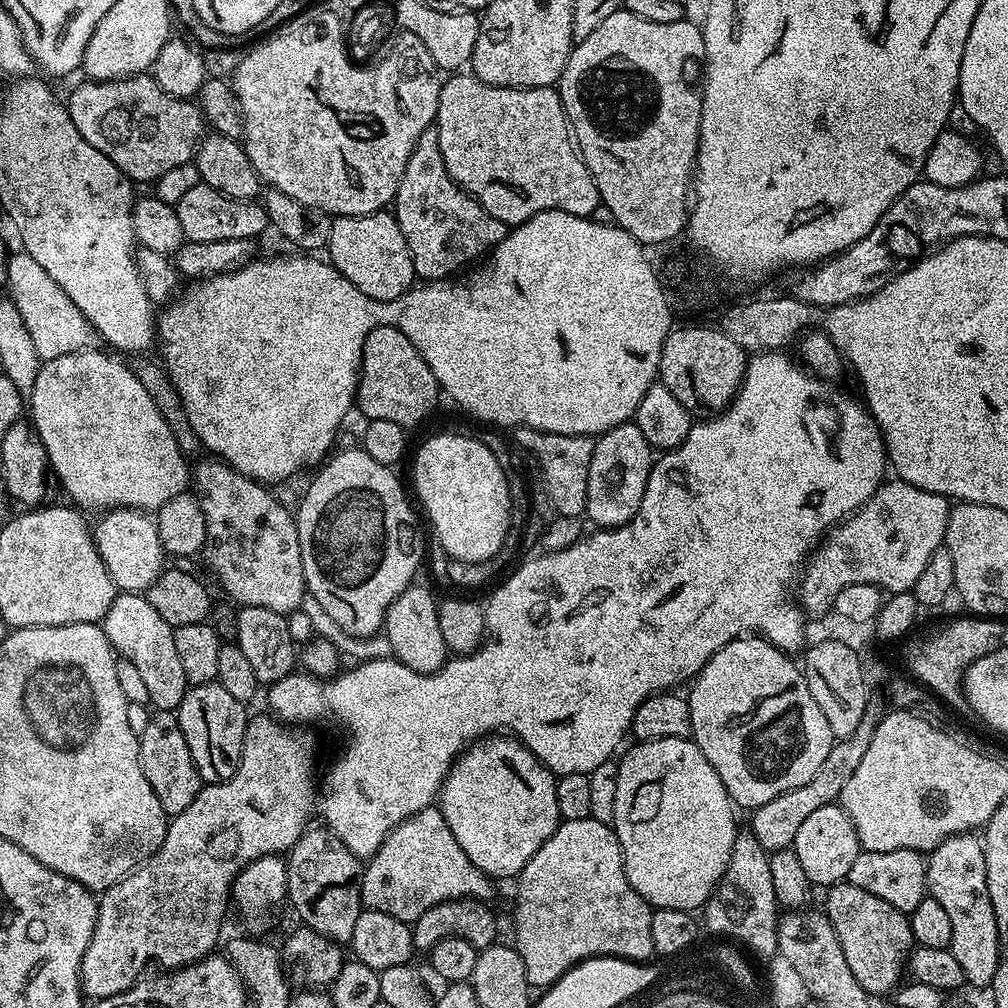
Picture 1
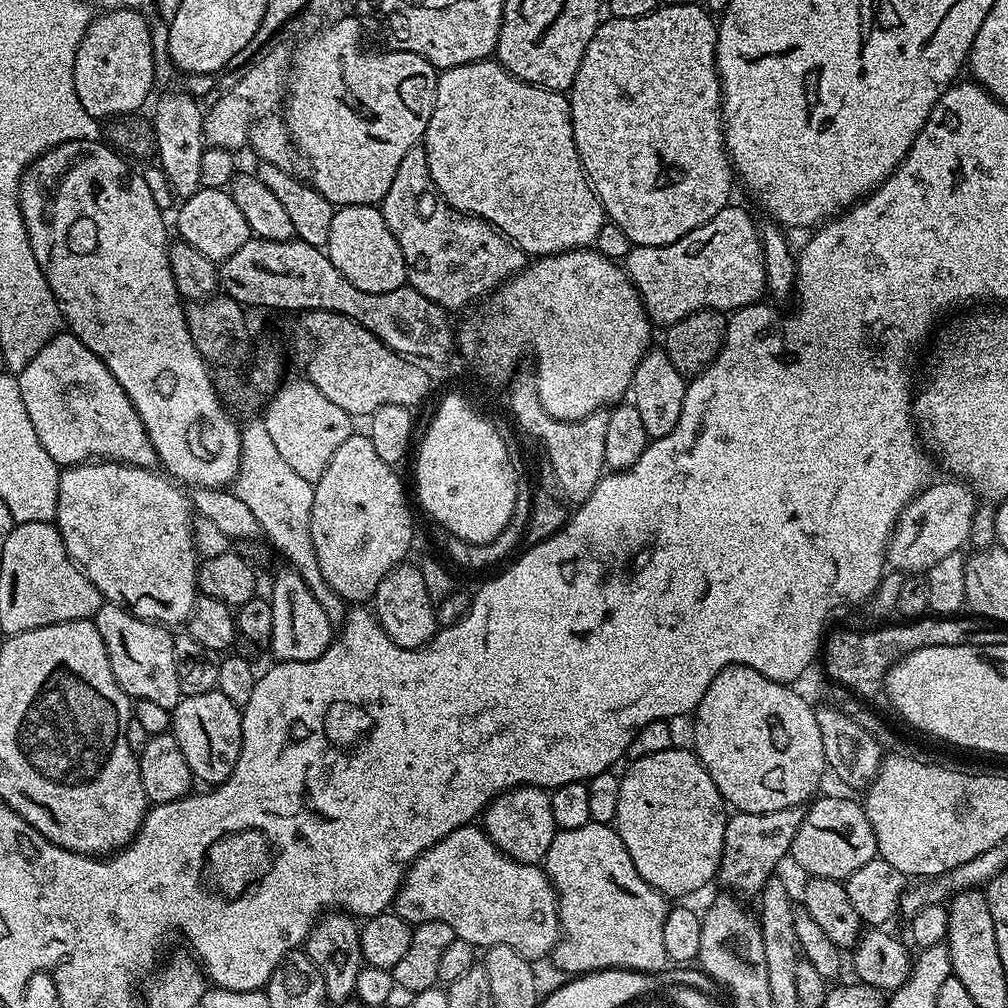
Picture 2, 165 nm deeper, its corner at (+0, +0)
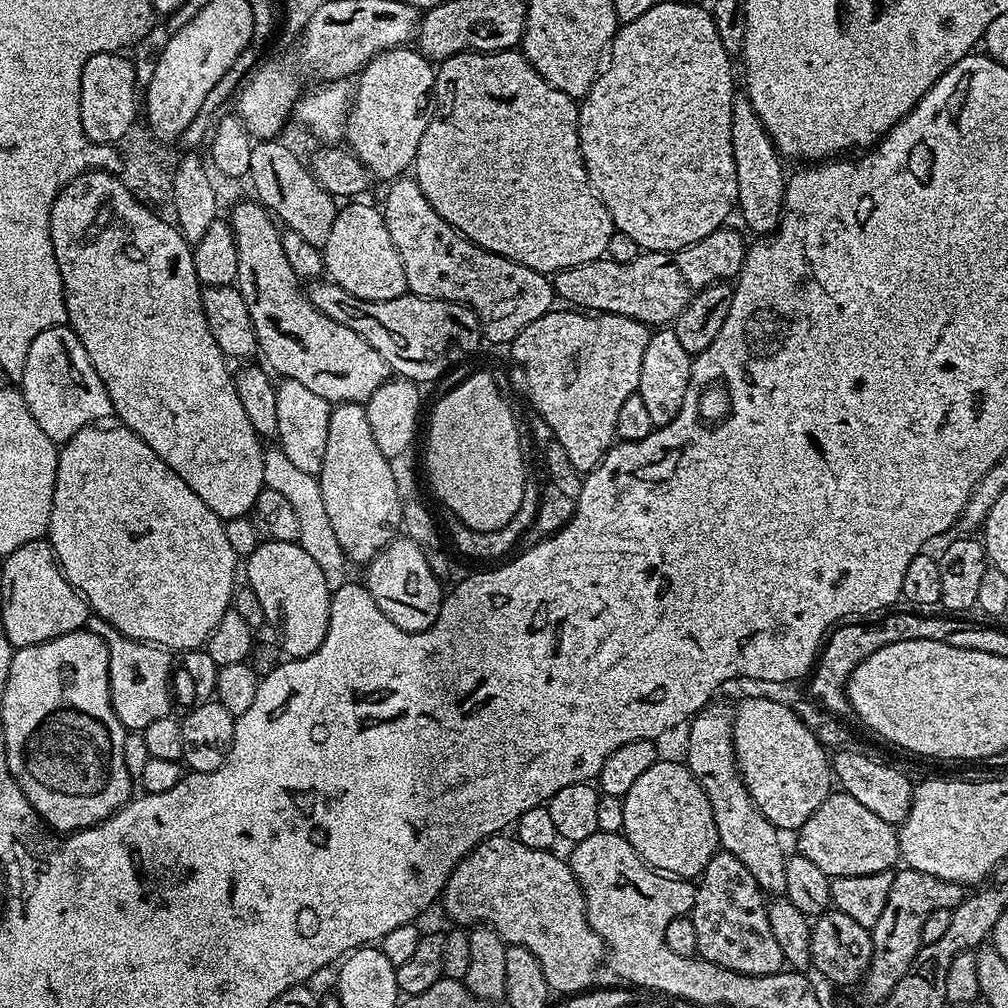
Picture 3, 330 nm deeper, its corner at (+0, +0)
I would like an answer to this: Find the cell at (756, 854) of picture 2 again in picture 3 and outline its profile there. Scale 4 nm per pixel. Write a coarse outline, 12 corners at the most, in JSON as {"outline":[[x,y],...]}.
{"outline":[[720,850],[690,915],[699,959],[785,967],[754,874]]}

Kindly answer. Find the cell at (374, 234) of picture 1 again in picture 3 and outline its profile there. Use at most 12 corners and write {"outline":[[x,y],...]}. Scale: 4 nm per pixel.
{"outline":[[337,211],[324,271],[354,298],[408,292],[384,213]]}

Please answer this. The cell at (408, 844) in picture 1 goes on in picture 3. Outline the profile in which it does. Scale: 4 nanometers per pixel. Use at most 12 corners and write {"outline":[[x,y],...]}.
{"outline":[[508,834],[444,886],[457,925],[491,926],[553,993],[605,963],[567,859]]}

